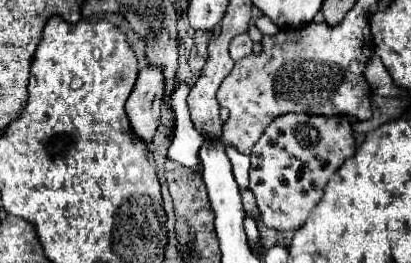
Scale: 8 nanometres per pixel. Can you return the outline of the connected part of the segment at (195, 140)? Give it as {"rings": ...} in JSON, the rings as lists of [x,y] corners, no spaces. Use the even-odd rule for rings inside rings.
{"rings":[[[178,84],[178,88],[172,94],[172,106],[176,114],[176,128],[174,128],[174,142],[168,148],[168,158],[184,164],[190,170],[200,170],[200,148],[206,142],[204,136],[194,128],[188,112],[188,98],[190,86]]]}

